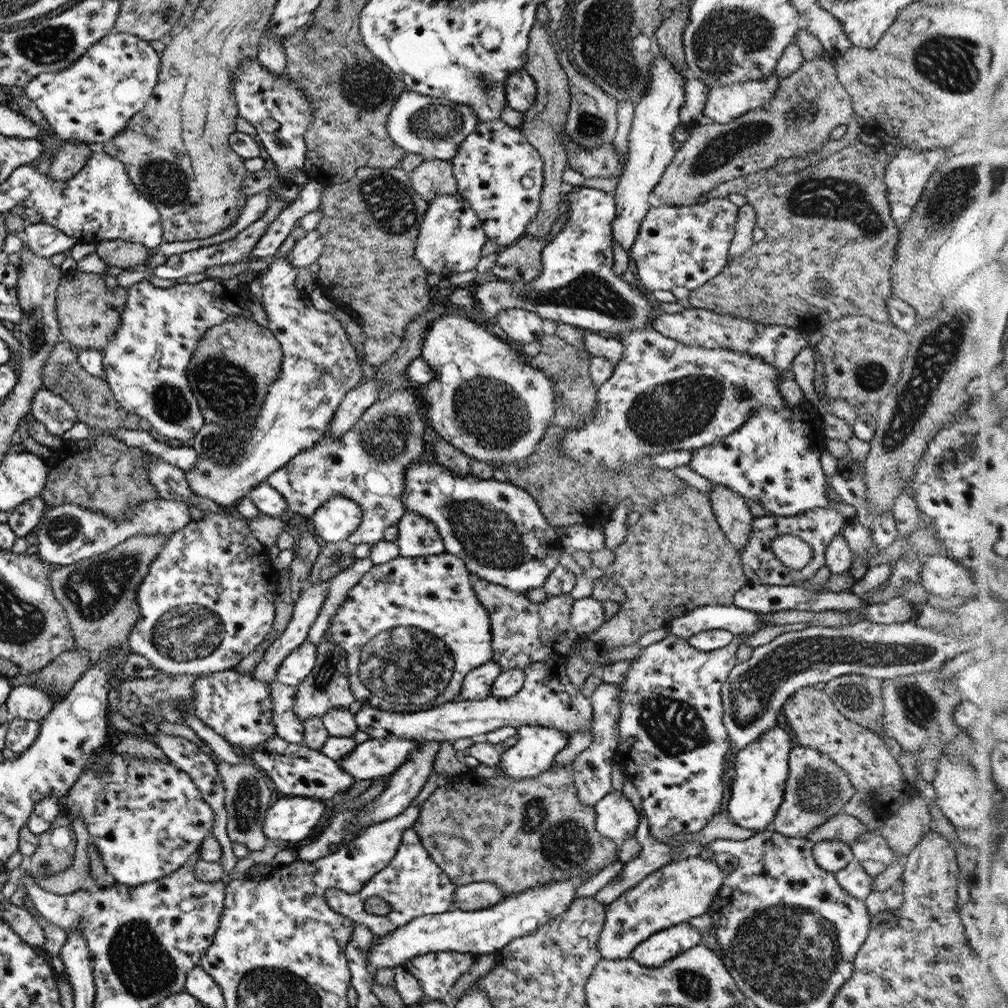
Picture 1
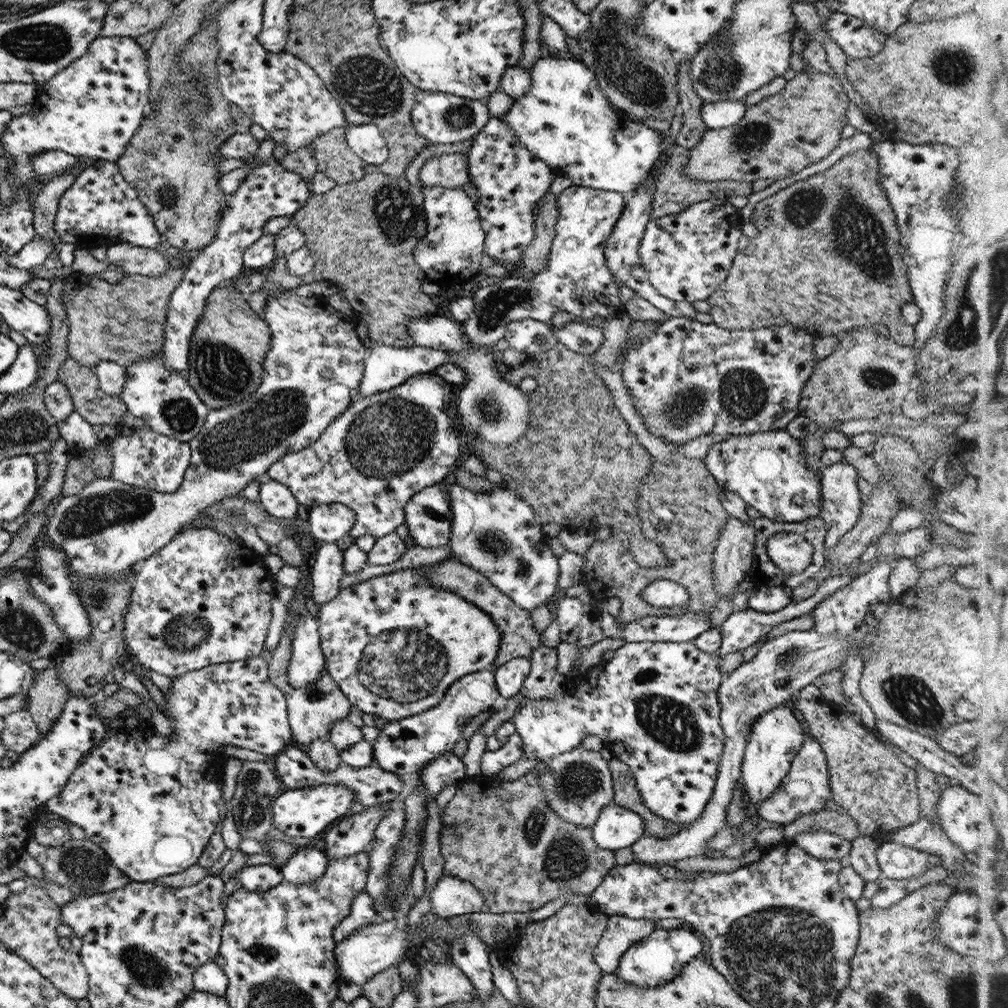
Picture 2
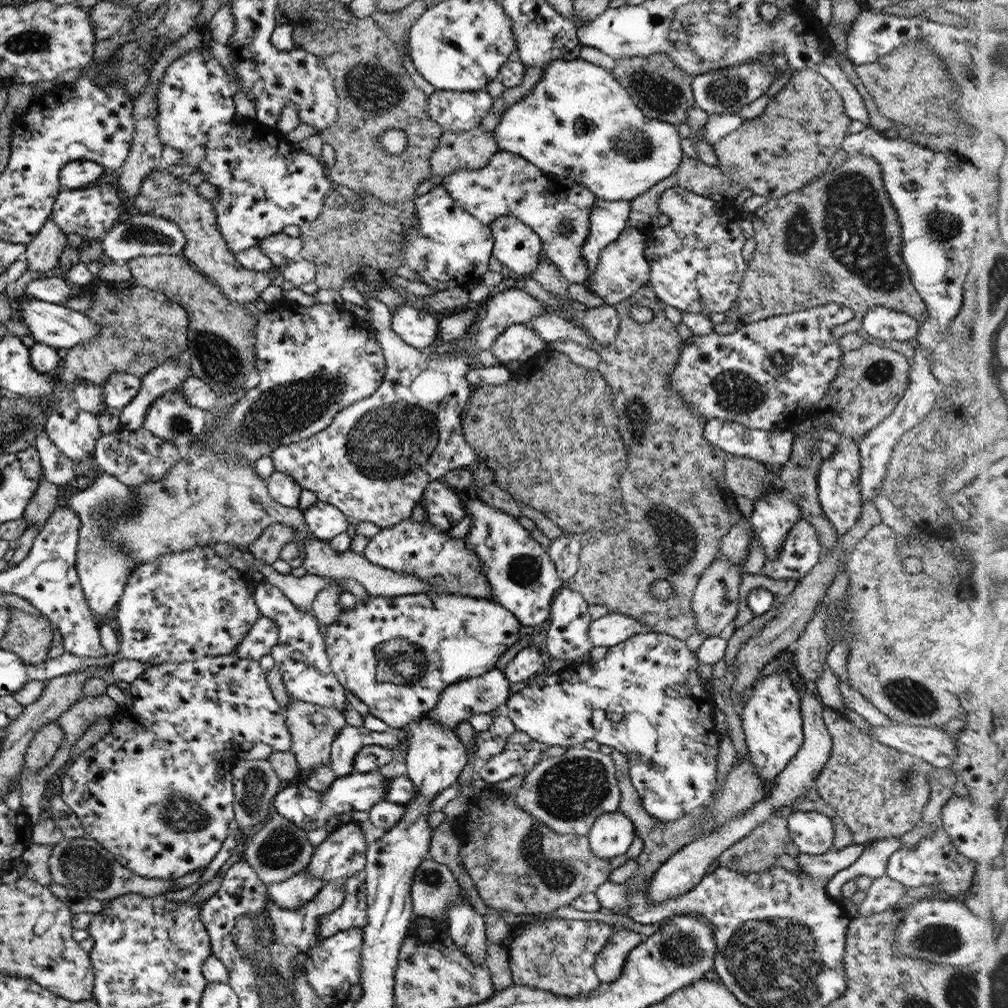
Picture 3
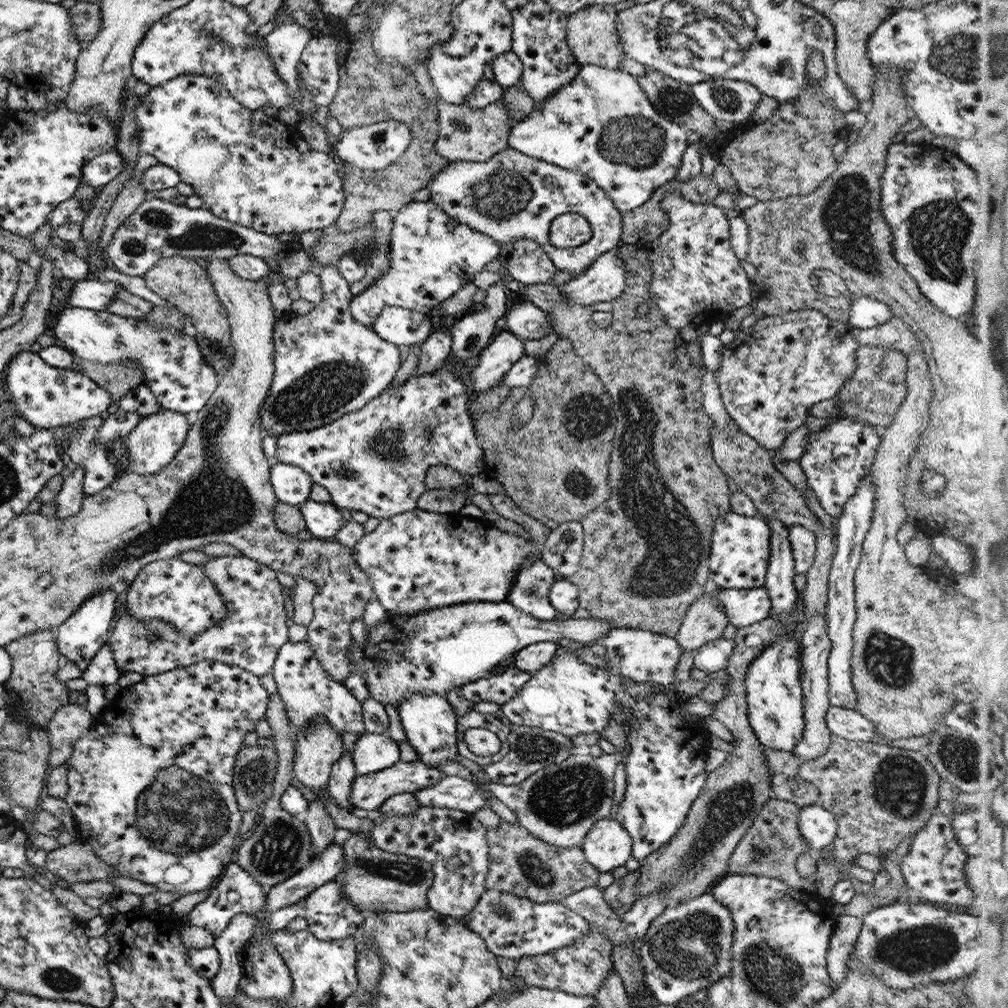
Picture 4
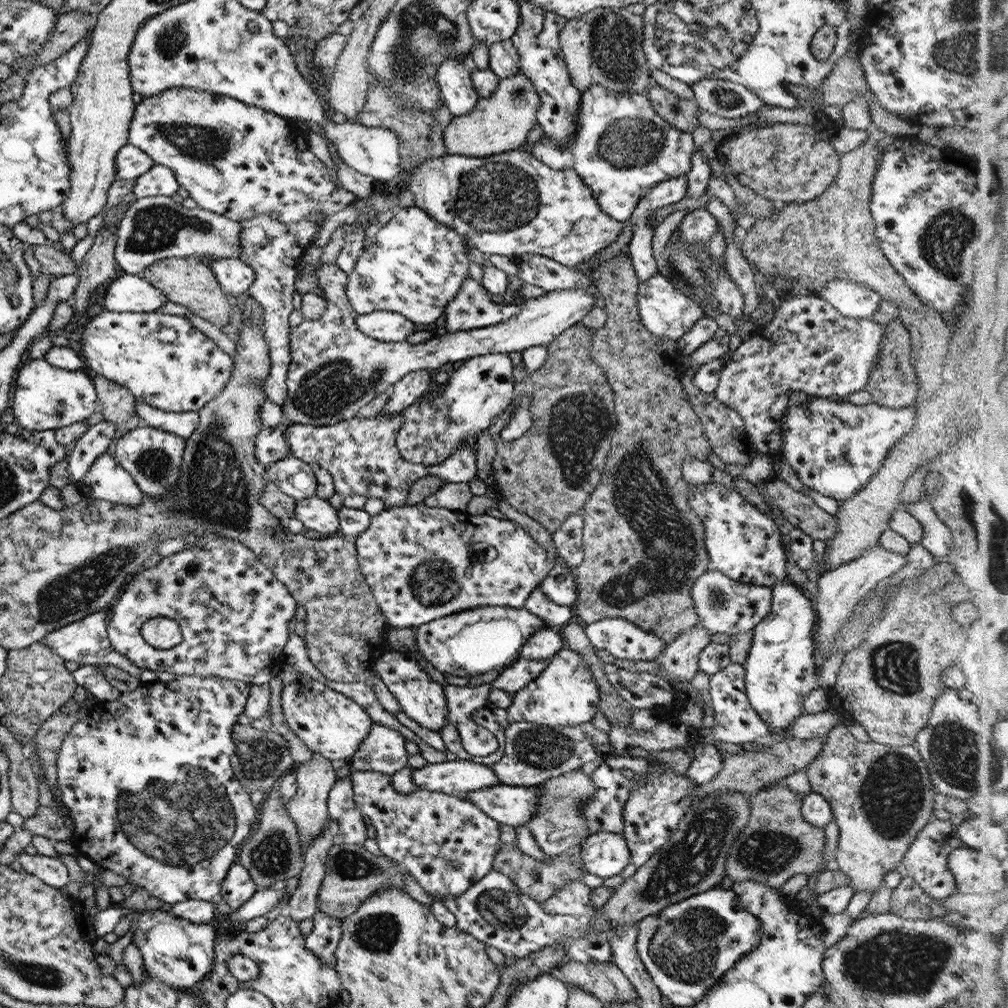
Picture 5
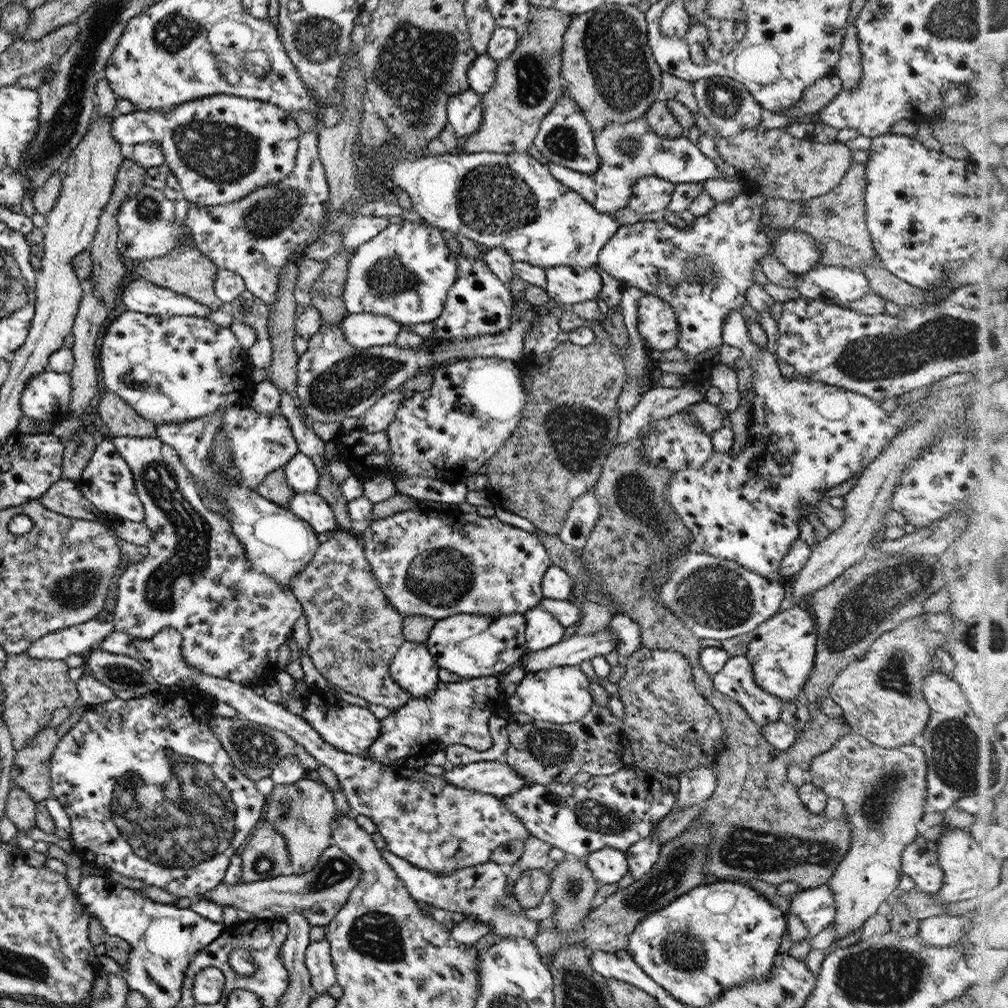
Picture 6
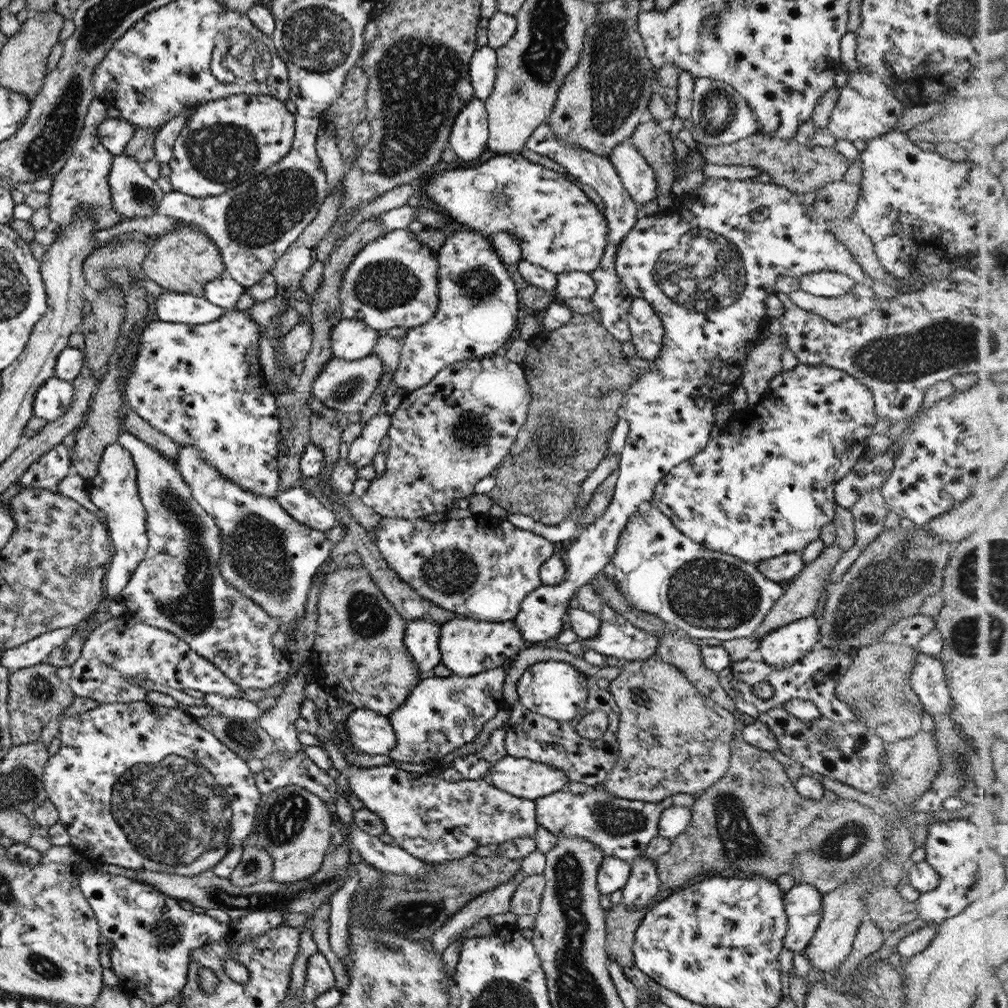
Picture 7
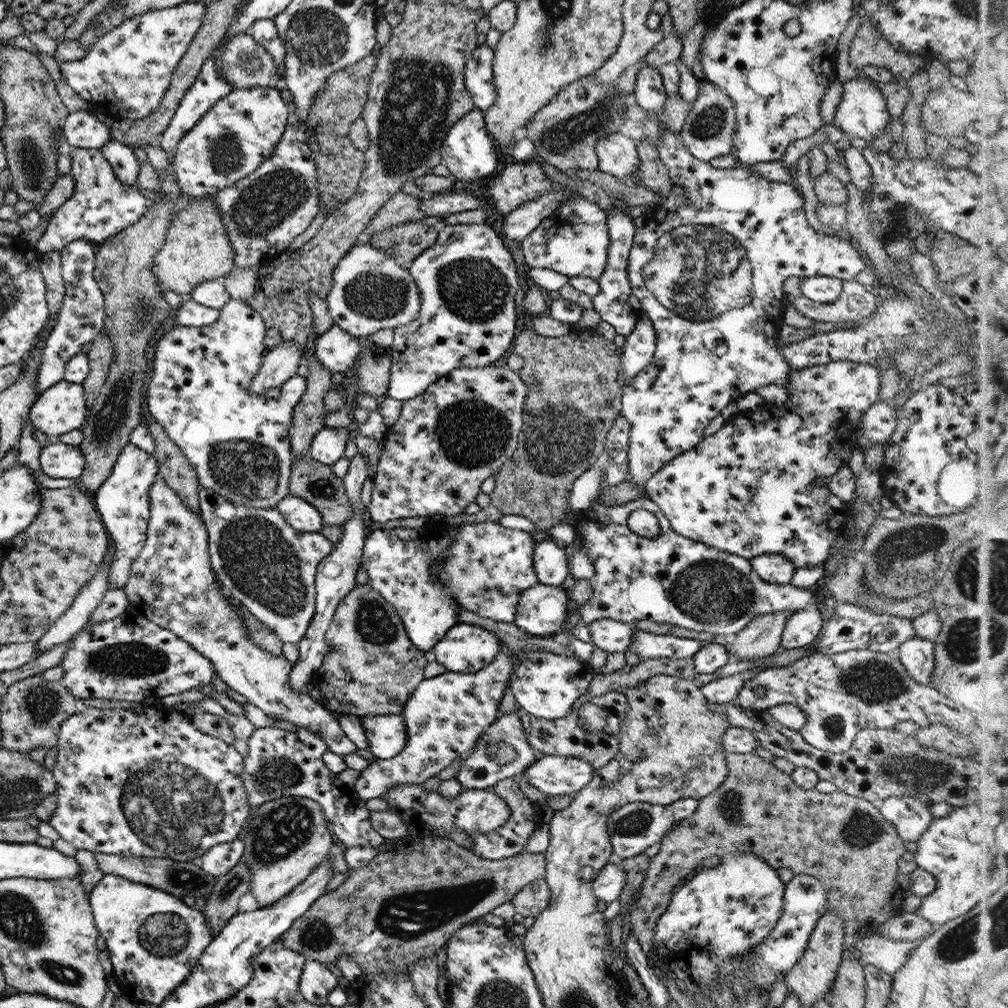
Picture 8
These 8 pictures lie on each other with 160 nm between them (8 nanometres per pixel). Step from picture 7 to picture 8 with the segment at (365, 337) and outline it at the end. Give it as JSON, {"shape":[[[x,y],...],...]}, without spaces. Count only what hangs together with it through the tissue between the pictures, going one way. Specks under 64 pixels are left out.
{"shape":[[[335,323],[314,342],[314,357],[336,376],[341,376],[356,364],[361,350],[360,339],[348,335]]]}

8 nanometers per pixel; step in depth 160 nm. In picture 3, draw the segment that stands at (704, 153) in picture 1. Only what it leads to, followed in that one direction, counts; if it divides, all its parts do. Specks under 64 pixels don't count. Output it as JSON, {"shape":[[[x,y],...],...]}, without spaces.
{"shape":[[[811,69],[795,71],[788,84],[775,96],[758,117],[742,119],[742,123],[723,138],[712,144],[716,166],[723,175],[739,184],[741,189],[766,197],[766,200],[782,197],[799,190],[812,178],[825,172],[841,143],[847,136],[850,118],[844,113],[842,100],[829,82]]]}

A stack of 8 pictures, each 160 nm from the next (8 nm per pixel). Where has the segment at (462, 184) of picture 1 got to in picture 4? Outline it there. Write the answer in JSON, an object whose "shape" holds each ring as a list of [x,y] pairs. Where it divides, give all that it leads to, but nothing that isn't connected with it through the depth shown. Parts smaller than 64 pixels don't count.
{"shape":[[[515,239],[499,247],[499,259],[503,276],[512,282],[523,284],[549,283],[556,268],[543,249],[533,240]]]}

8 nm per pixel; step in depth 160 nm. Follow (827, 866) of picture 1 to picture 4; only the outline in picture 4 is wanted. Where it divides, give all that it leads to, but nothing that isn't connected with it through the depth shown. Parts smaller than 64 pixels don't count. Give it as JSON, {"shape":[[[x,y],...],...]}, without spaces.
{"shape":[[[810,804],[798,809],[798,831],[810,850],[822,850],[831,845],[836,835],[836,822],[833,814],[820,804]]]}

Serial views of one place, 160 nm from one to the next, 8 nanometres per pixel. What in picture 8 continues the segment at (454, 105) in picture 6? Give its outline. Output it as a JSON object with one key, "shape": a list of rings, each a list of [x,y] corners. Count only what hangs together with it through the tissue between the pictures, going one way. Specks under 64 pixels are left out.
{"shape":[[[471,109],[450,126],[443,137],[439,154],[441,154],[441,164],[447,168],[448,176],[453,180],[478,186],[489,179],[497,168],[497,156],[480,109]]]}

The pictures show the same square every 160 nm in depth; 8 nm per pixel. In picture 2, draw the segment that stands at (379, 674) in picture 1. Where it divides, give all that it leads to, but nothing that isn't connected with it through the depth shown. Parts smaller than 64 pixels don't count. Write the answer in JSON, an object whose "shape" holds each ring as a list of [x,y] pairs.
{"shape":[[[435,564],[405,568],[405,570],[395,570],[391,574],[375,576],[369,578],[367,582],[339,589],[338,593],[326,603],[318,606],[319,615],[317,616],[317,626],[319,626],[319,641],[321,652],[324,656],[325,667],[329,676],[336,682],[339,690],[345,695],[345,698],[361,713],[375,715],[376,717],[387,721],[396,721],[400,718],[407,718],[414,714],[419,714],[424,710],[429,710],[435,706],[443,696],[443,693],[458,678],[487,668],[495,658],[499,649],[500,637],[499,631],[493,621],[479,607],[470,603],[467,599],[451,591],[434,587],[425,580],[427,569],[435,567]]]}

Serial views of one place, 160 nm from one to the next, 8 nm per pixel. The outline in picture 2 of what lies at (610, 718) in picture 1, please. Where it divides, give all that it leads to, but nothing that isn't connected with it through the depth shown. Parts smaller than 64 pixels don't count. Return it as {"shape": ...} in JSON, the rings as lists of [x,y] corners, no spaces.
{"shape":[[[581,746],[575,750],[568,750],[563,754],[558,754],[547,760],[548,768],[540,774],[539,788],[543,790],[545,802],[560,816],[562,821],[590,828],[597,818],[599,811],[603,806],[612,801],[614,794],[612,788],[612,776],[608,761],[603,759],[598,752],[585,752]]]}

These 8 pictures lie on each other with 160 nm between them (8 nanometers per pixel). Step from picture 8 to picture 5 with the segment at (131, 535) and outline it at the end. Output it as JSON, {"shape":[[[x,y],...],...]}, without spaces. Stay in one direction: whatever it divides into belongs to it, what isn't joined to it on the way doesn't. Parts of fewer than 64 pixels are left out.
{"shape":[[[107,452],[95,458],[83,478],[77,482],[77,489],[83,498],[113,502],[113,504],[121,504],[125,508],[136,508],[141,503],[141,499],[143,499],[140,488],[133,482],[131,476]]]}

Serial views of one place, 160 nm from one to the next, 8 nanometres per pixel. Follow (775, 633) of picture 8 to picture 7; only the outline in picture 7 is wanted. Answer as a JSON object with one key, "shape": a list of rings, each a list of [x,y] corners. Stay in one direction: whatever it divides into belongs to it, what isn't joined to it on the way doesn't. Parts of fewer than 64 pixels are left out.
{"shape":[[[836,543],[825,546],[823,550],[817,555],[813,562],[809,562],[807,566],[803,565],[801,571],[788,585],[784,586],[784,591],[781,597],[773,603],[767,614],[764,614],[763,620],[760,625],[755,629],[753,638],[757,644],[761,642],[761,638],[769,631],[775,630],[777,627],[785,626],[795,619],[807,618],[813,615],[813,609],[817,606],[817,602],[824,596],[824,587],[828,584],[829,575],[833,571],[833,566],[837,563],[842,555],[842,550]]]}

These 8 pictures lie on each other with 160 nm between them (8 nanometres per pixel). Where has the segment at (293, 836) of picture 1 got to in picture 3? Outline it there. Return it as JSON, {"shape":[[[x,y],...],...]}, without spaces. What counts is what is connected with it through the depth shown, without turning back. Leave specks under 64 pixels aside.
{"shape":[[[352,773],[343,778],[337,778],[327,790],[322,793],[312,791],[310,788],[297,785],[282,785],[271,802],[271,809],[276,811],[287,822],[301,827],[303,830],[315,830],[325,826],[331,816],[337,814],[337,818],[343,819],[349,812],[367,812],[377,801],[384,799],[387,785],[391,778],[376,773]]]}

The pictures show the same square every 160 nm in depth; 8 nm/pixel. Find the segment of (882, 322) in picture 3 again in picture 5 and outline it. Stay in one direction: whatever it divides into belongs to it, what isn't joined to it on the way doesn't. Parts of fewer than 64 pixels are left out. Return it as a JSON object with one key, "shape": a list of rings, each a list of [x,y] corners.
{"shape":[[[842,278],[828,280],[818,296],[847,318],[872,318],[881,302],[870,288]]]}

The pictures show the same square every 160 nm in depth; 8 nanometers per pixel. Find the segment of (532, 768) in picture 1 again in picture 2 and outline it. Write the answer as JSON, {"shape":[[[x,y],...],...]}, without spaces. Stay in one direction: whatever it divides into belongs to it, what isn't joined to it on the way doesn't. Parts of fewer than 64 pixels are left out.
{"shape":[[[841,575],[827,577],[823,580],[812,596],[807,597],[796,603],[789,603],[785,608],[774,613],[760,613],[755,612],[749,608],[745,610],[733,609],[732,613],[722,622],[721,624],[721,638],[722,643],[719,646],[719,650],[715,654],[705,654],[701,650],[692,644],[691,641],[688,642],[629,642],[625,643],[621,648],[616,649],[613,652],[613,657],[611,659],[605,660],[596,664],[593,668],[590,668],[587,672],[578,673],[572,678],[564,679],[564,694],[560,698],[548,698],[548,700],[543,700],[541,698],[530,698],[530,700],[525,700],[517,710],[514,711],[514,715],[511,717],[511,721],[514,726],[514,732],[520,737],[522,742],[522,756],[527,758],[539,758],[540,760],[549,760],[558,754],[563,754],[568,750],[575,750],[577,746],[580,746],[581,739],[585,734],[593,734],[597,738],[601,739],[601,742],[606,748],[612,758],[619,759],[624,762],[632,772],[632,780],[637,793],[639,793],[642,798],[643,804],[657,817],[667,820],[669,822],[676,822],[677,824],[682,824],[682,822],[693,822],[702,812],[703,807],[706,802],[711,798],[714,790],[714,784],[716,781],[716,774],[718,771],[718,762],[720,759],[720,754],[722,753],[722,746],[724,743],[724,736],[722,733],[722,728],[720,725],[720,706],[717,700],[716,690],[719,683],[723,679],[723,674],[719,671],[719,662],[721,658],[726,654],[733,653],[736,651],[742,651],[748,646],[753,645],[759,637],[766,635],[771,628],[776,627],[780,622],[785,622],[785,620],[791,620],[792,618],[803,618],[804,614],[813,609],[814,606],[825,599],[828,595],[832,594],[838,588],[848,585],[852,579],[857,576]]]}

